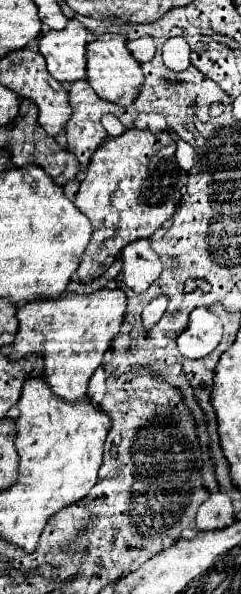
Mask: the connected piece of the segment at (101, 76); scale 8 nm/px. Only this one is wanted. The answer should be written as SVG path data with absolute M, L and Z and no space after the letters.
M99 34L97 40L87 44L87 82L99 94L99 98L127 106L135 100L139 86L143 82L143 72L139 62L127 50L125 34Z

